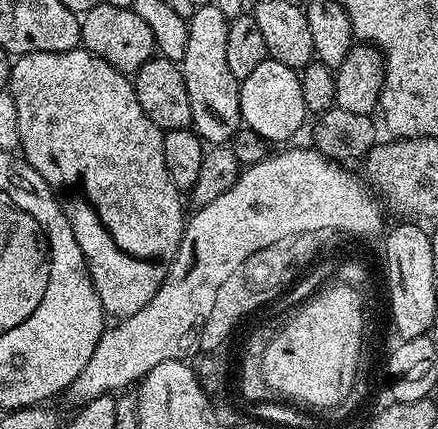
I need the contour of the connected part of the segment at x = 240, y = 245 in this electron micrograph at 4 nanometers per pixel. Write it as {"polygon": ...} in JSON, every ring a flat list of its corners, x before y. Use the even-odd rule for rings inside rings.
{"polygon":[[292,147,281,148,284,149,281,153,273,152,260,162,241,168,240,178,230,188,222,191,218,199,199,206,195,210,196,214,187,218,178,251,174,259,169,261,168,274,164,276,154,299,150,299,142,311,105,328,98,339,98,347,94,347,94,355,90,355,90,361,86,367,82,367,78,379,74,379,74,383,66,390,66,397,73,401,73,406,79,407,90,403,90,399,119,394,127,390,124,389,127,385,135,386,143,381,147,373,154,371,158,363,188,359,192,333,196,333,196,325,200,325,200,321,204,321,204,316,208,314,208,292,212,284,220,281,220,277,228,277,228,273,232,273,232,269,236,269,236,265,240,265,240,261,244,261,252,249,260,249,260,245,268,245,268,241,276,241,276,237,284,237,284,233,292,233,293,230,320,235,323,229,337,229,340,233,368,237,380,228,385,228,385,210,381,202,357,174,356,178,348,170,351,168,338,161,329,161,315,147,288,148]]}

